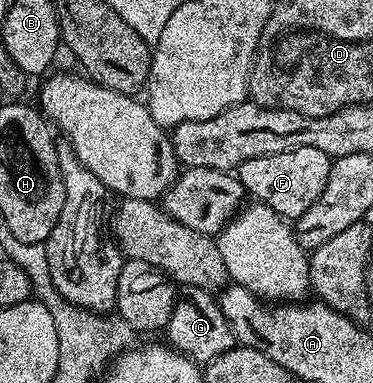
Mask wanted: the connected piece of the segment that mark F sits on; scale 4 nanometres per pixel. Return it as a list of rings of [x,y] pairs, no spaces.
[[[296,147],[267,157],[248,159],[236,170],[238,182],[255,202],[266,205],[285,219],[297,219],[320,199],[330,178],[331,157],[316,147]]]

